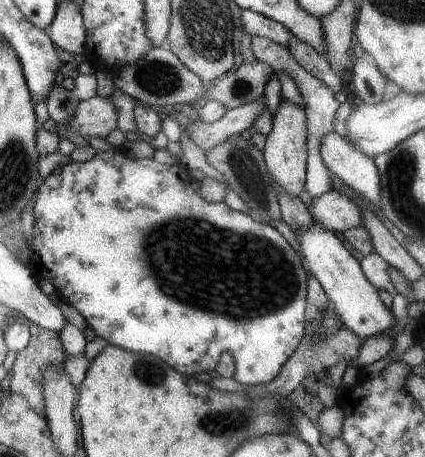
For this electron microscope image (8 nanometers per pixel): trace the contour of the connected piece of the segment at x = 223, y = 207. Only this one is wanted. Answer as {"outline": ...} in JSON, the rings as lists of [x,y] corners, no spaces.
{"outline":[[[117,151],[99,152],[86,162],[70,162],[61,173],[50,173],[41,182],[33,202],[34,228],[33,241],[28,261],[34,276],[40,276],[51,281],[64,302],[73,305],[88,323],[90,336],[103,337],[110,344],[136,351],[136,353],[152,353],[166,361],[170,367],[180,371],[182,375],[206,373],[214,371],[220,361],[220,355],[228,351],[236,361],[234,379],[248,387],[272,381],[294,350],[301,344],[306,332],[306,303],[308,273],[297,251],[288,243],[280,232],[268,223],[254,217],[243,208],[232,209],[227,203],[208,203],[199,195],[196,183],[193,181],[190,169],[179,163],[169,166],[161,164],[154,158],[137,159],[126,157]]]}

